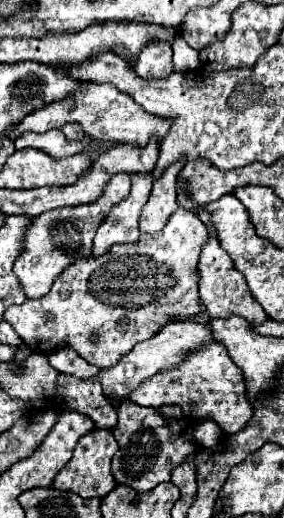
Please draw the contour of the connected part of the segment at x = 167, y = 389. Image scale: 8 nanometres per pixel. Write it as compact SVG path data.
M218 341L202 347L180 367L158 373L152 379L146 379L146 383L140 383L138 391L130 393L128 399L138 405L156 407L156 409L166 405L176 405L190 419L216 421L224 435L246 429L246 425L252 419L252 405L246 399L246 385L242 371L234 365L226 347Z

